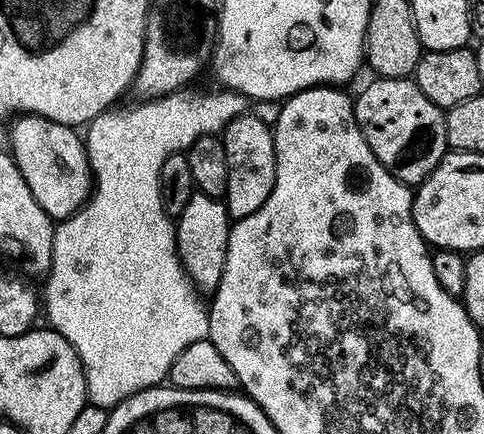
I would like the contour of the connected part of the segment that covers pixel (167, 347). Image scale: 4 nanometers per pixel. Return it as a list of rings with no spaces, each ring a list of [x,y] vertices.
[[[215,89],[210,91],[209,94],[188,94],[189,92],[165,94],[162,98],[149,98],[137,101],[137,106],[128,106],[125,110],[109,108],[103,114],[99,114],[98,117],[87,123],[86,149],[88,152],[88,167],[92,169],[94,185],[87,202],[75,214],[71,214],[69,218],[63,219],[56,226],[52,268],[46,275],[48,287],[45,288],[44,294],[42,290],[42,306],[43,309],[44,306],[48,309],[47,325],[51,329],[57,330],[76,349],[76,355],[79,356],[80,363],[84,366],[84,379],[88,381],[88,402],[93,406],[111,408],[127,400],[129,394],[136,394],[140,390],[150,389],[151,386],[161,385],[167,379],[178,352],[182,352],[182,348],[186,348],[190,344],[208,337],[208,306],[205,299],[204,302],[200,299],[202,297],[201,291],[197,289],[192,279],[189,278],[188,273],[184,271],[184,266],[180,262],[180,257],[176,251],[176,233],[173,219],[162,208],[160,169],[168,155],[187,151],[188,147],[194,144],[194,140],[198,140],[203,134],[223,131],[228,123],[239,118],[241,114],[247,112],[254,115],[258,120],[275,124],[280,115],[281,108],[279,101],[267,102],[257,98],[250,99],[236,90]]]

